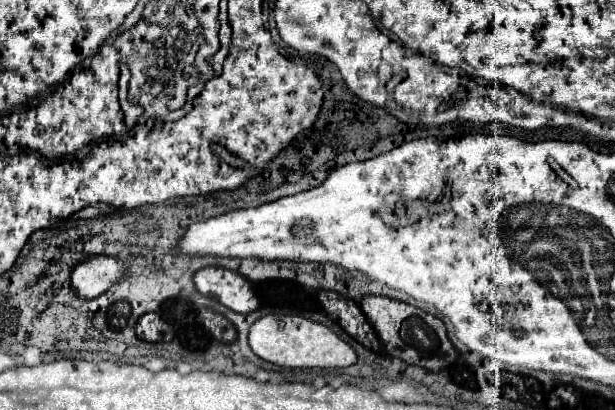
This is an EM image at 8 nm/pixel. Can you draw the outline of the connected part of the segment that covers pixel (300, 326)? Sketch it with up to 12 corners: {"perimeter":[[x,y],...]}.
{"perimeter":[[303,316],[249,328],[259,358],[283,368],[343,368],[355,350]]}

